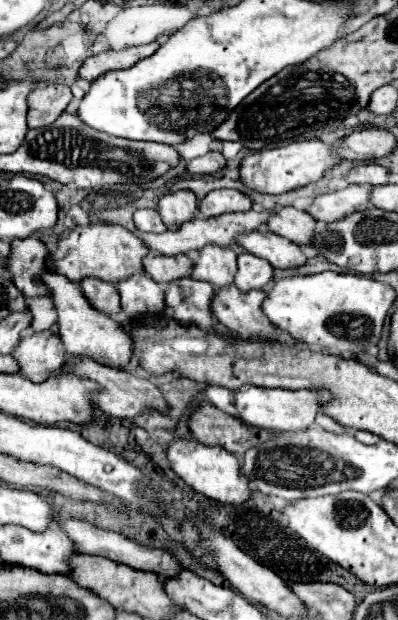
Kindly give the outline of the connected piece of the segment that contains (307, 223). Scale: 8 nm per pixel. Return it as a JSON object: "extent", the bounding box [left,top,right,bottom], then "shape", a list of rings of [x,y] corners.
{"extent":[266,206,316,246],"shape":[[[284,206],[272,210],[272,216],[268,218],[266,226],[270,232],[280,234],[282,238],[306,246],[308,242],[312,242],[316,220],[308,212],[296,210],[294,206]]]}

